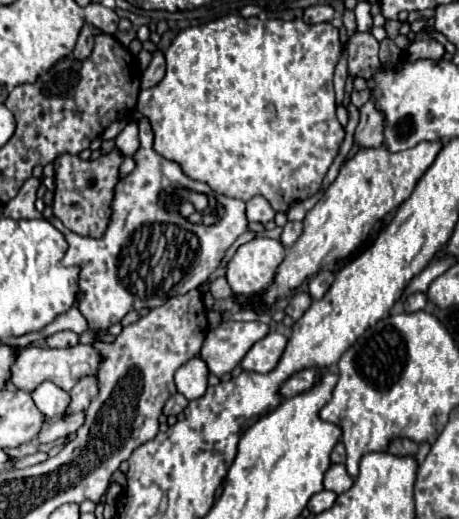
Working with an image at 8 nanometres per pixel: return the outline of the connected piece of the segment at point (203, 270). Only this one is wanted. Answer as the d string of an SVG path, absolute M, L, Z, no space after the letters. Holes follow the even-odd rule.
M146 118L140 122L140 150L134 154L136 168L128 176L120 178L116 186L116 196L112 202L112 222L102 238L84 238L74 232L70 232L56 217L50 218L53 226L56 226L68 240L68 250L62 260L64 266L80 266L80 312L88 320L90 330L108 330L114 324L120 324L120 320L130 310L140 308L156 308L166 304L176 294L186 294L192 288L198 288L220 264L224 258L224 252L234 244L238 236L248 232L248 218L246 218L246 204L236 198L226 198L216 194L210 186L196 182L182 174L182 168L176 162L170 162L154 152L152 148L152 130ZM176 188L188 188L194 192L202 192L210 198L210 216L214 216L214 224L192 224L188 218L184 218L174 202L172 192Z

